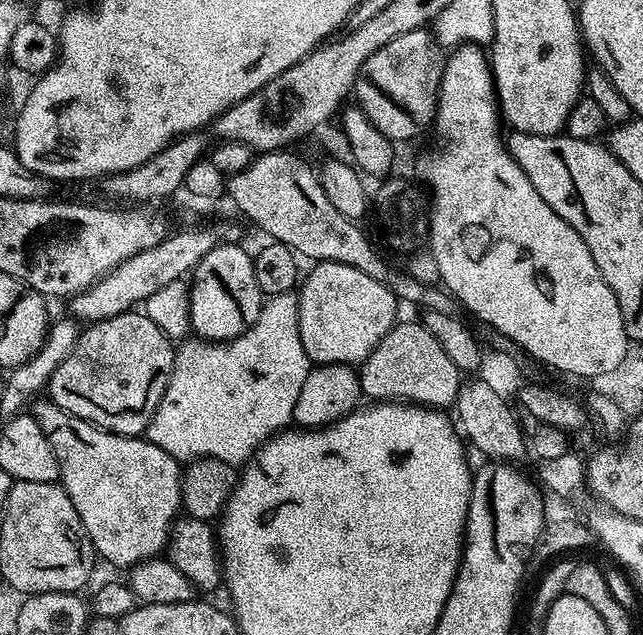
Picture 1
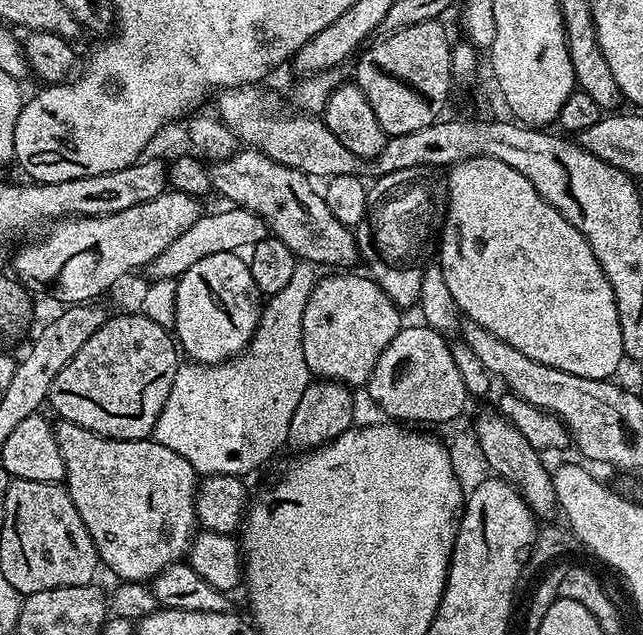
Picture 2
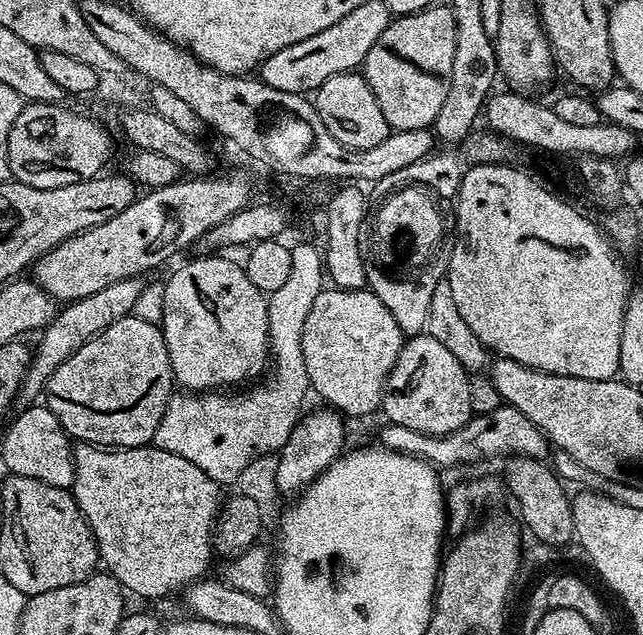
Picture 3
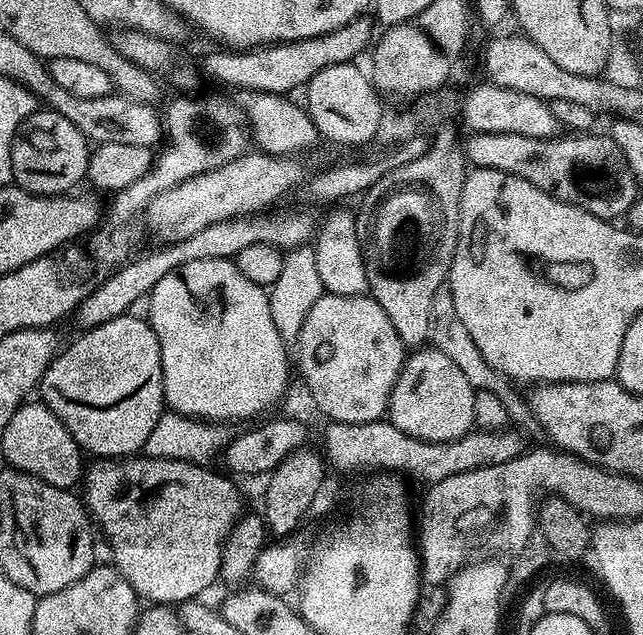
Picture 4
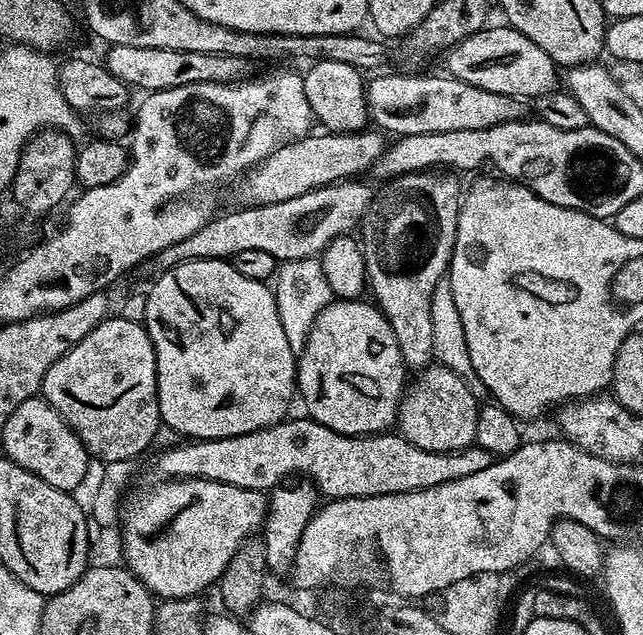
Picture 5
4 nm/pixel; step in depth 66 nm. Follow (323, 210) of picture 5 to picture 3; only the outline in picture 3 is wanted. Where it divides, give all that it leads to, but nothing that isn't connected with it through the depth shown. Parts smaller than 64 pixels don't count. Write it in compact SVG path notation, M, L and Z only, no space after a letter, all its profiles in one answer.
M131 276L106 286L106 290L100 290L98 294L92 294L90 298L65 303L39 333L40 341L34 344L28 373L20 383L19 399L21 401L32 400L28 402L39 401L36 399L39 396L41 399L45 395L48 379L54 374L54 370L58 366L62 366L62 362L66 362L66 358L75 354L91 336L98 335L102 330L106 330L106 326L118 322L118 318L132 315L134 302L138 302L138 294L142 294L144 285L145 281L141 277Z

